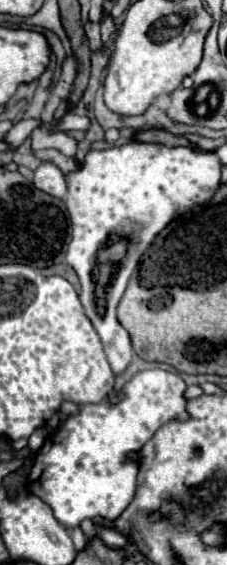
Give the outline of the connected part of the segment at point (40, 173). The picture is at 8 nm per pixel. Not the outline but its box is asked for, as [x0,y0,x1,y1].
[34,162,66,198]

